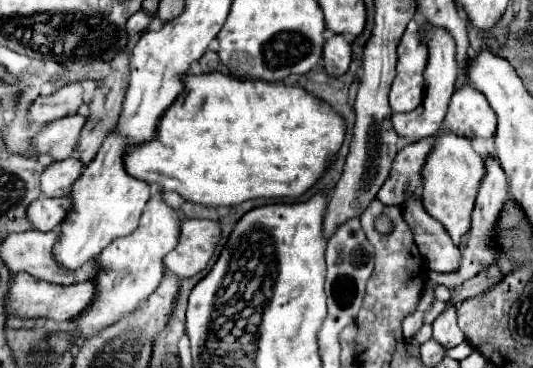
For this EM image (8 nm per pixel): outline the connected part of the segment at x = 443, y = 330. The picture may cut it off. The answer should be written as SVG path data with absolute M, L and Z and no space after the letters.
M449 305L435 321L433 321L433 339L445 347L455 347L465 341L463 331L457 327L457 309Z

